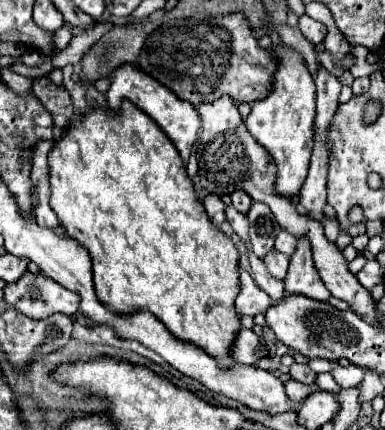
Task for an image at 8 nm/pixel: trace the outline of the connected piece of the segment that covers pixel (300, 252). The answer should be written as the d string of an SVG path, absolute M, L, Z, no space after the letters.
M306 238L298 240L298 248L290 258L290 268L284 284L286 284L286 294L302 294L306 298L320 300L320 302L326 302L330 298L330 292L326 290L326 286L320 282L320 276L316 274Z

